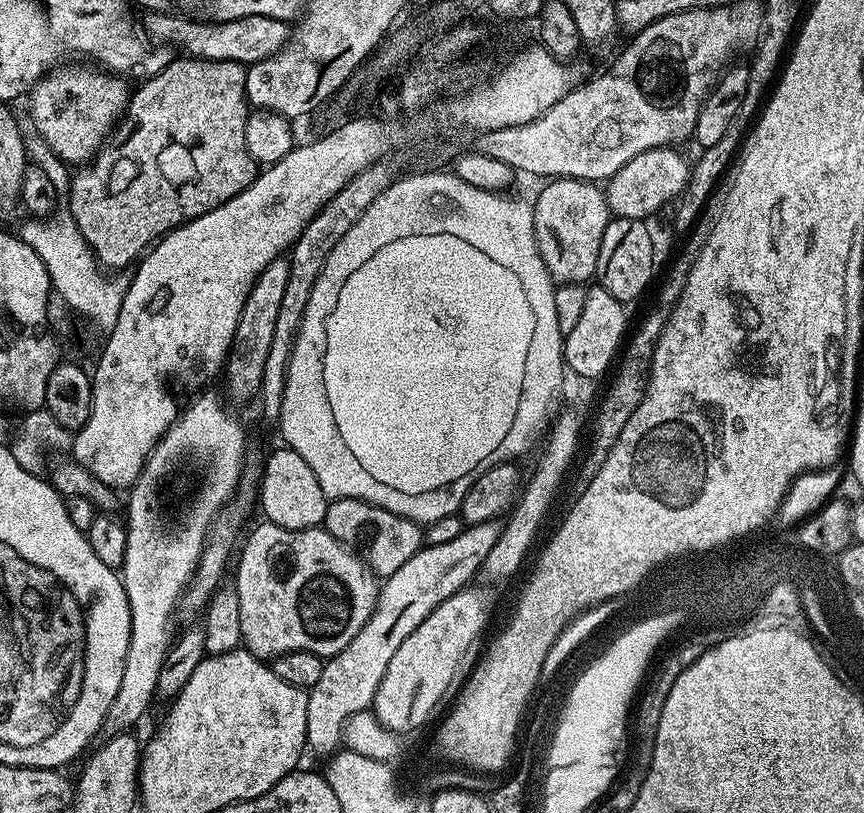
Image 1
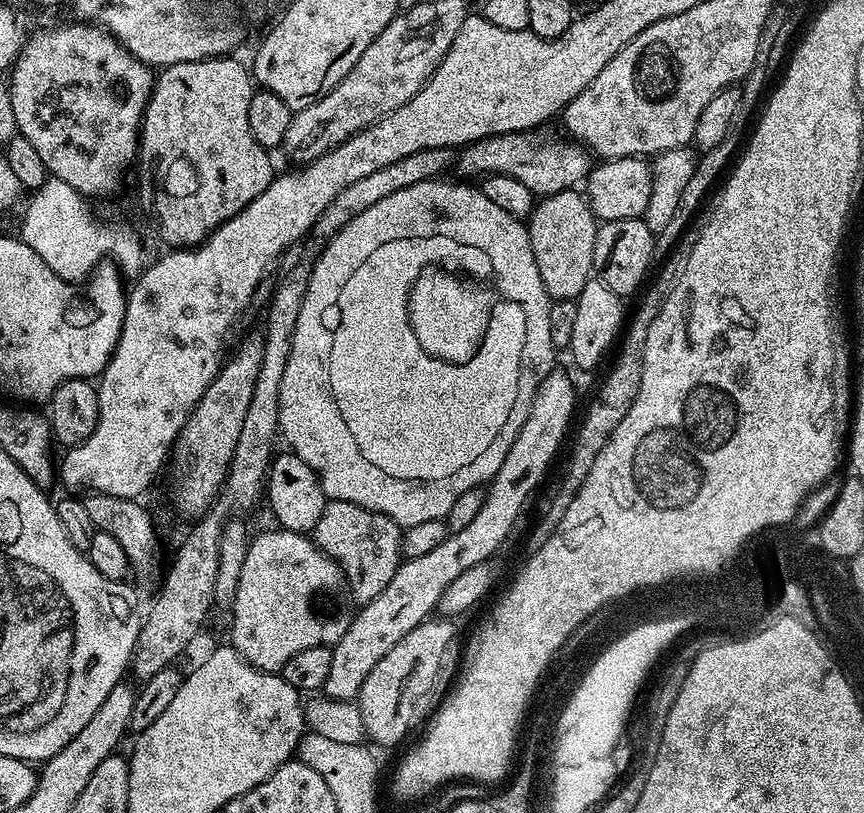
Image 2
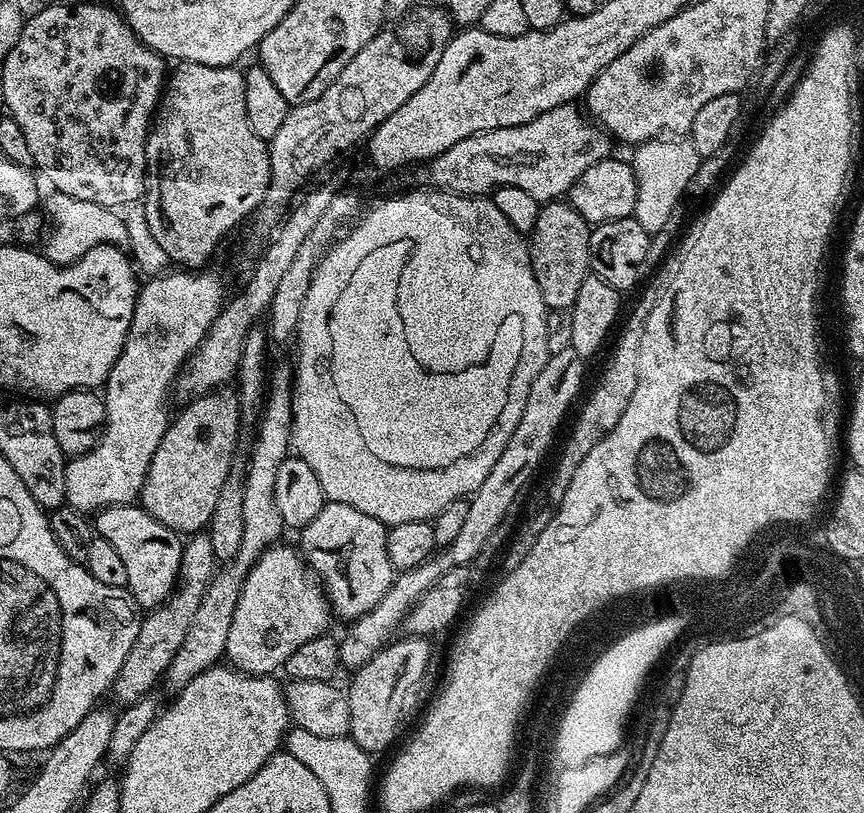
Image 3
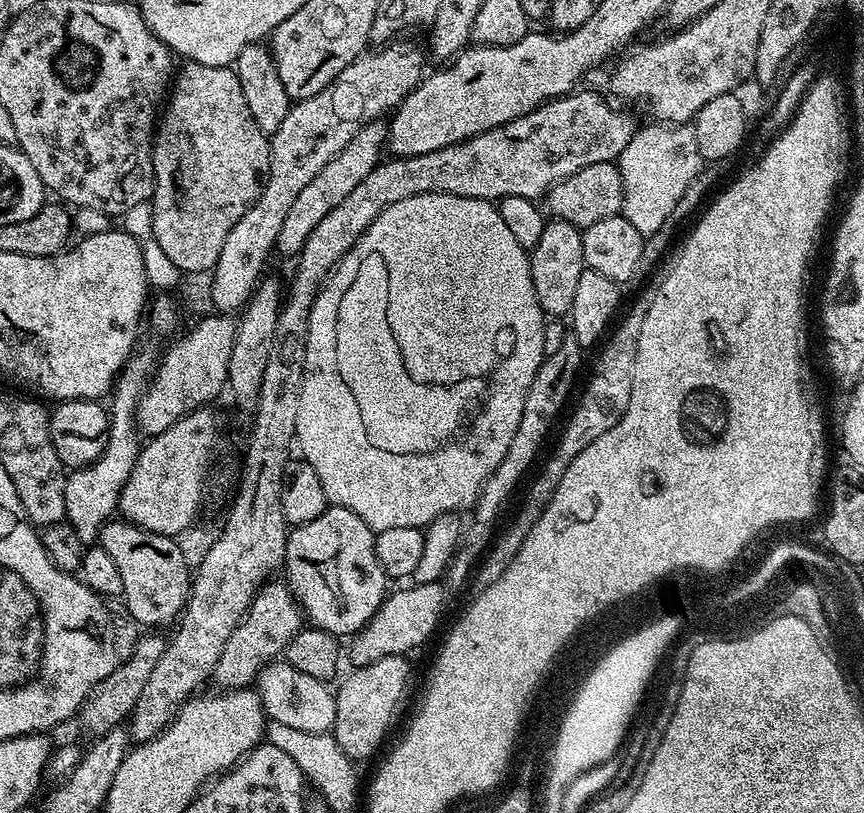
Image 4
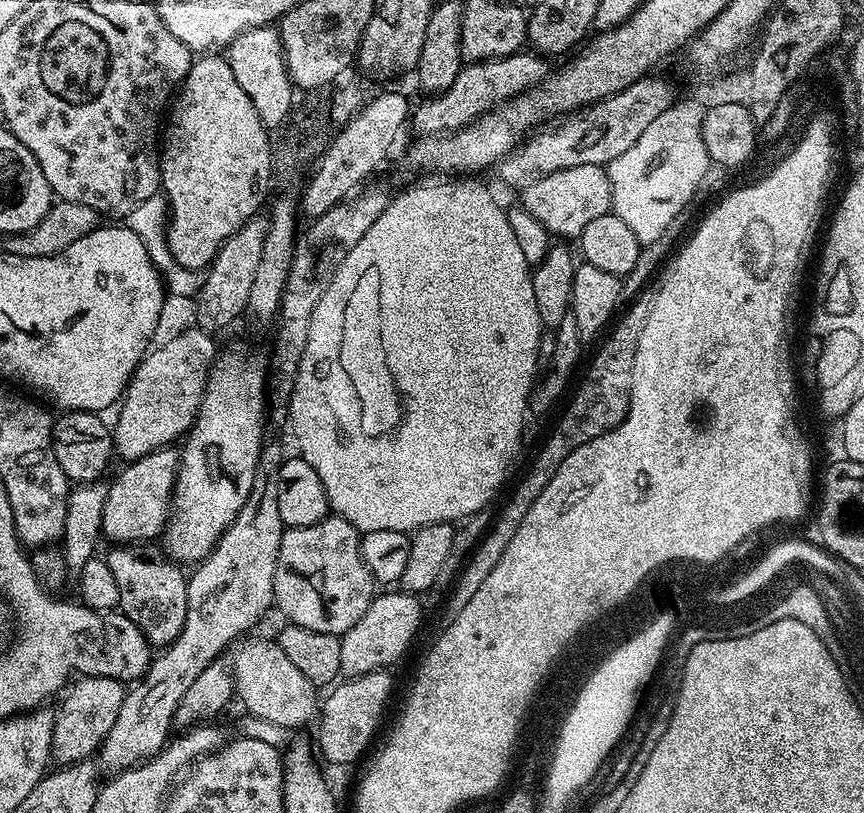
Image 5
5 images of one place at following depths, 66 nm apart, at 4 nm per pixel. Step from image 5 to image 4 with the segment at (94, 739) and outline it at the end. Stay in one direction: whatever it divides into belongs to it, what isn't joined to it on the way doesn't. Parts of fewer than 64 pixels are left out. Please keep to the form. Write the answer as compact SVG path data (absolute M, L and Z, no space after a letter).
M160 634L144 635L137 639L131 658L118 666L114 674L102 678L102 682L92 687L92 693L80 705L78 721L80 720L81 726L89 732L89 737L105 736L111 728L121 727L131 717L142 690L146 690L146 682L150 682L150 674L154 674L154 666L158 666L158 658L162 658L166 640L165 637L160 637L163 636Z

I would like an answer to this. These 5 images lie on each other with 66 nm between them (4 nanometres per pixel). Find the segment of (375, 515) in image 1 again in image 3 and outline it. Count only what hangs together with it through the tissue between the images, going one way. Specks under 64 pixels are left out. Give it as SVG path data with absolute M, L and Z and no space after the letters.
M328 502L322 510L318 510L318 518L305 528L299 529L300 544L298 551L304 557L305 564L320 581L324 594L328 598L328 606L333 617L344 619L344 622L357 620L365 616L390 590L394 579L394 569L390 566L390 554L386 554L386 534L388 528L378 518L370 518L370 514L362 514L362 510L354 510L354 506L346 506L342 502Z

